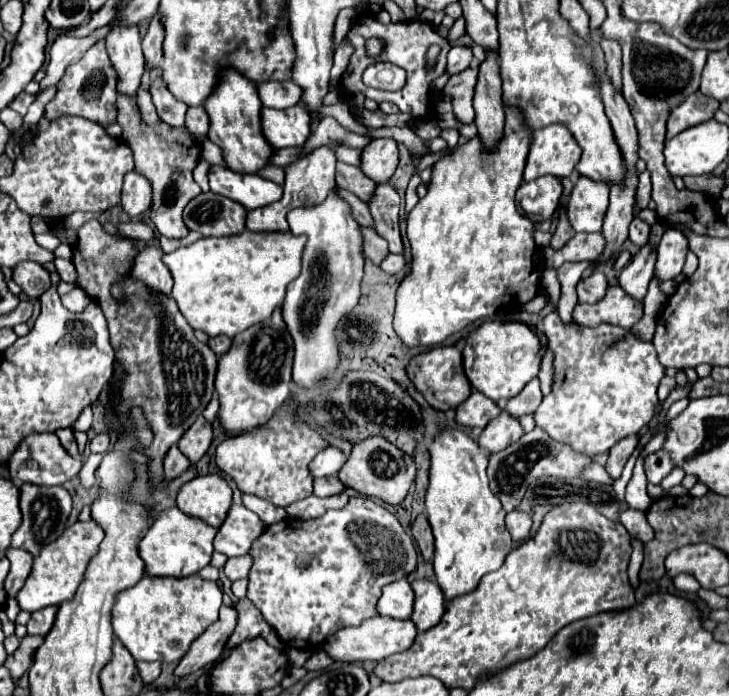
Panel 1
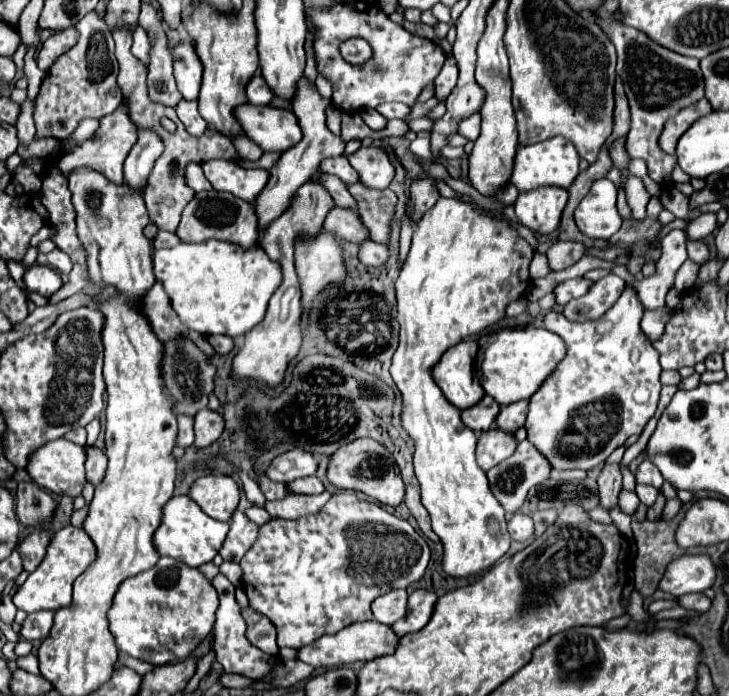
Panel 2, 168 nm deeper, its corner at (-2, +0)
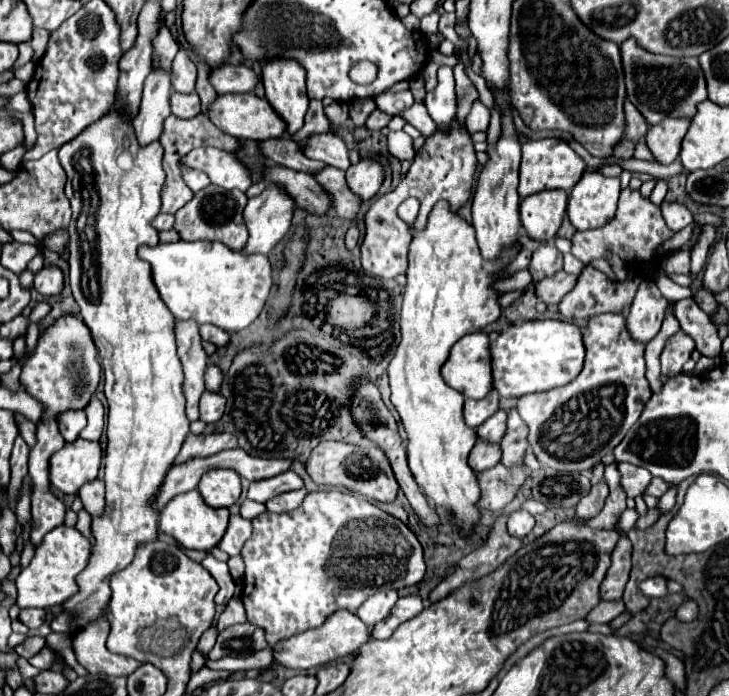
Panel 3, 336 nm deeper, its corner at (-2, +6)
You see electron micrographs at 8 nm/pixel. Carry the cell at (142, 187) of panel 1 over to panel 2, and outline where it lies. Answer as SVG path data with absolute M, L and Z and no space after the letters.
M149 128L139 130L137 142L131 148L129 156L125 158L125 182L131 188L145 186L149 172L151 172L155 160L161 156L163 148L165 146L163 146L163 140L159 138L159 134L155 134Z

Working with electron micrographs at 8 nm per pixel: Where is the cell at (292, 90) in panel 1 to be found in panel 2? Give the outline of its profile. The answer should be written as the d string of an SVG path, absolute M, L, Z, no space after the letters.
M259 74L253 76L251 82L247 82L245 90L247 90L247 100L251 104L269 104L273 98L273 92L269 90L267 82Z

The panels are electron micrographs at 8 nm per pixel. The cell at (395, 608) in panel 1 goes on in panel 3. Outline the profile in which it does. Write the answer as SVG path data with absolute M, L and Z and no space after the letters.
M393 588L391 590L381 590L381 592L369 596L363 602L363 608L359 608L359 614L357 616L363 622L367 622L369 626L375 626L377 622L381 622L381 620L385 620L389 616L389 612L395 606L397 598L399 598L397 596L397 590L393 590Z

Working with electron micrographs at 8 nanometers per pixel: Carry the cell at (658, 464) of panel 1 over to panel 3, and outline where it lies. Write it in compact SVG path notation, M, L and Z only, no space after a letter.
M619 462L619 472L623 476L621 484L623 484L623 490L627 492L629 498L635 498L639 494L645 492L647 484L651 482L651 472L647 472L645 468L641 466L635 466L635 464L627 464L627 462Z

